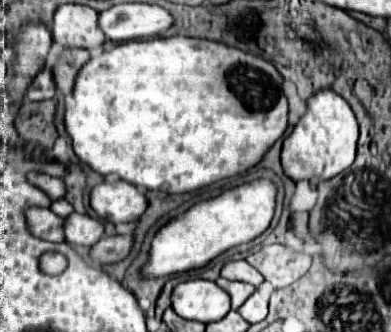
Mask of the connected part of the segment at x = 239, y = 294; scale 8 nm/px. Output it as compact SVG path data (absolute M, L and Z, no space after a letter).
M219 278L217 284L229 292L229 296L231 296L231 308L233 310L237 310L255 292L255 286L251 286L247 282L231 282L231 280Z

